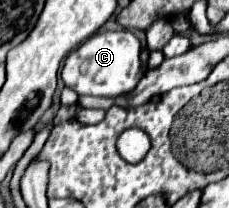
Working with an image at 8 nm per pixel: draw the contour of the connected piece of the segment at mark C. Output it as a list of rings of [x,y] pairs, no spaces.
[[[98,31],[94,37],[86,39],[78,49],[74,49],[62,67],[62,81],[68,89],[74,89],[78,95],[100,95],[100,97],[116,97],[136,87],[142,79],[142,63],[140,63],[140,41],[128,31]]]

